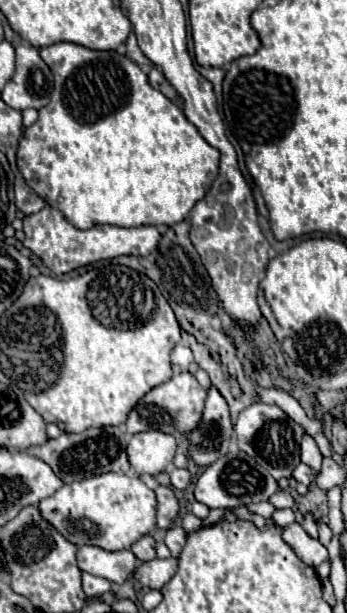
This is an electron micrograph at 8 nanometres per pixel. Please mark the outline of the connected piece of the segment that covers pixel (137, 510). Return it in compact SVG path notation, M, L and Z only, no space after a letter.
M108 472L62 486L54 496L40 502L40 512L46 516L46 520L50 520L50 524L54 524L54 528L58 528L58 532L62 532L62 536L66 536L66 540L76 546L92 544L104 550L124 550L156 528L156 494L138 476Z

